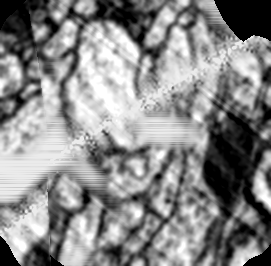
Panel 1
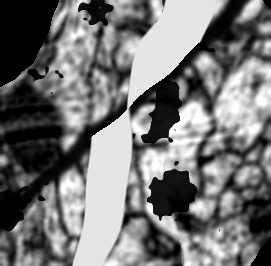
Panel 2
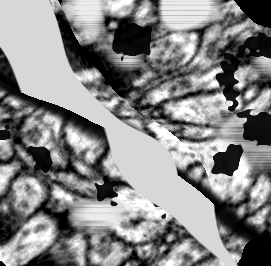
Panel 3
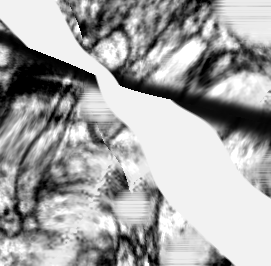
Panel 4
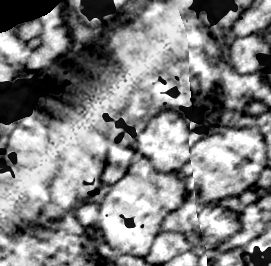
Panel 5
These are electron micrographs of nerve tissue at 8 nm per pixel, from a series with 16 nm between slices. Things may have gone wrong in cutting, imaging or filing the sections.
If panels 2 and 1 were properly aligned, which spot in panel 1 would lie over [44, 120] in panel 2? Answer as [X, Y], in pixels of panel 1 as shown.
[211, 166]

